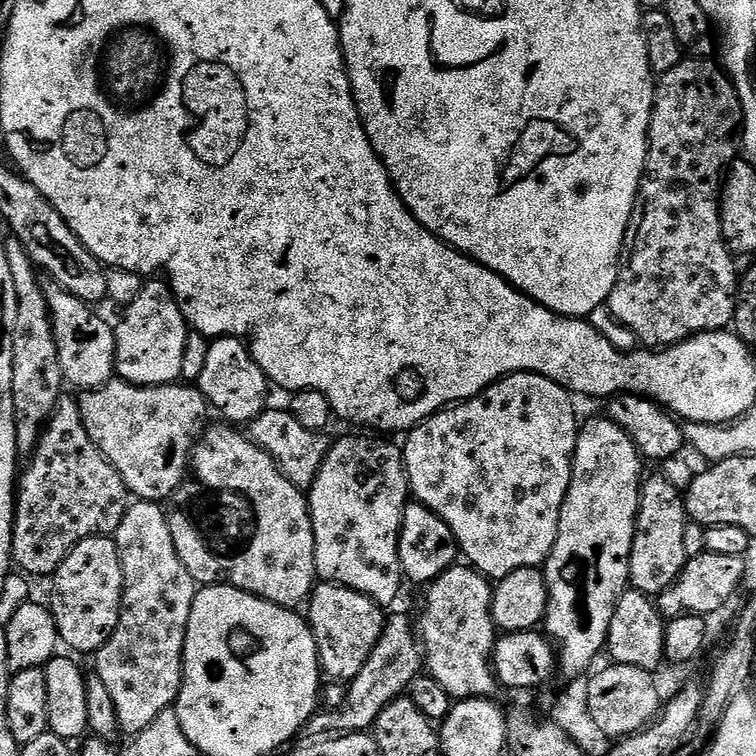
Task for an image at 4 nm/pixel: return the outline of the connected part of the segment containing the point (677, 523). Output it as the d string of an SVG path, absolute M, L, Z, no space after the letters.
M652 476L643 481L640 509L636 519L634 546L630 554L628 578L637 592L659 598L675 580L690 559L688 552L688 528L690 521L684 505L685 493L680 492L664 476Z

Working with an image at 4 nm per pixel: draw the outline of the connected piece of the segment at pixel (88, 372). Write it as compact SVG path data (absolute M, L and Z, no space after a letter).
M48 282L44 284L44 297L48 303L48 309L52 315L52 329L58 346L58 362L64 372L65 385L70 389L76 388L80 392L98 390L106 386L116 376L116 330L110 323L107 324L102 317L96 313L93 305L74 298L61 284Z

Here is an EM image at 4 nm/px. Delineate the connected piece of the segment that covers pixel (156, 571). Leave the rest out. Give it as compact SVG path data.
M136 500L129 503L128 509L124 511L122 522L114 534L124 579L120 617L114 634L94 656L95 675L102 678L106 690L110 690L110 698L114 698L120 731L124 734L146 730L146 726L150 726L150 722L154 722L158 714L175 705L184 677L184 639L188 619L198 591L198 586L192 581L190 574L186 574L186 566L182 566L178 553L174 550L174 542L170 539L168 512L160 508L163 507L151 500Z

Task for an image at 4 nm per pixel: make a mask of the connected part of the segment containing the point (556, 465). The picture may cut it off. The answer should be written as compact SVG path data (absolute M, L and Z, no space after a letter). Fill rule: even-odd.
M516 372L512 376L506 376L496 381L496 383L490 385L490 387L484 389L483 392L479 392L477 396L472 397L471 400L466 400L458 404L453 404L447 408L442 408L440 411L435 412L433 416L428 417L427 420L423 420L422 423L416 425L407 433L406 439L408 441L402 444L402 451L404 454L404 469L408 471L408 487L411 495L415 497L419 503L426 505L430 510L434 510L438 514L438 518L442 518L442 522L446 522L446 526L450 526L450 530L454 534L456 539L457 549L462 553L469 565L475 568L476 571L481 572L483 576L488 577L489 581L498 582L502 578L506 578L510 574L514 574L514 570L522 570L523 568L540 568L548 561L548 556L554 550L554 542L558 538L558 522L560 521L560 515L562 514L562 502L566 498L568 493L568 487L572 481L572 459L576 453L576 438L578 435L578 420L576 424L576 408L572 405L573 397L570 395L568 389L563 388L560 384L555 384L550 378L540 376L536 372Z

